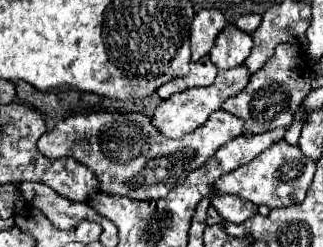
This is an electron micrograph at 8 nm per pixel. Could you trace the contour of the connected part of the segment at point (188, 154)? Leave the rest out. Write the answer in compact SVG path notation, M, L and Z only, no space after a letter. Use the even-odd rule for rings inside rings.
M217 110L213 112L213 116L209 116L209 120L199 126L195 132L179 138L179 140L169 140L163 138L153 126L149 116L145 114L119 114L119 112L93 112L93 114L77 114L71 116L69 120L59 122L51 132L45 132L39 142L37 148L43 156L47 158L63 158L63 156L71 156L77 162L85 164L89 170L93 170L93 174L99 180L99 190L107 192L107 194L119 194L119 196L129 196L133 200L155 200L155 198L165 198L165 194L169 194L171 188L175 188L177 184L183 182L183 178L197 170L209 156L213 156L213 152L233 140L235 136L241 136L245 130L245 126L241 124L241 118L231 116L225 110Z

